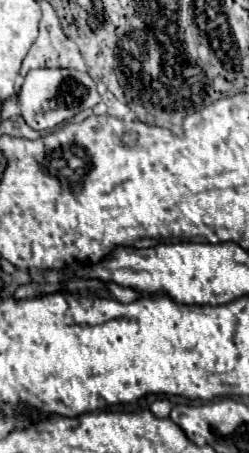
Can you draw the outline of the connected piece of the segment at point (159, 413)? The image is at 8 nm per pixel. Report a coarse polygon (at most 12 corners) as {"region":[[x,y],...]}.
{"region":[[166,398],[156,400],[150,411],[158,418],[167,418],[173,404]]}

